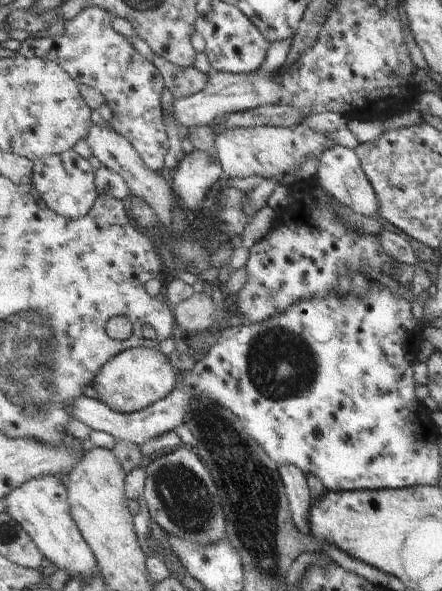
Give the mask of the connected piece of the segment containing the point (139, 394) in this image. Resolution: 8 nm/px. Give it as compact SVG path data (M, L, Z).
M135 347L118 354L105 363L91 386L97 391L99 401L117 412L135 413L167 398L180 381L180 372L171 366L165 354L158 349Z

